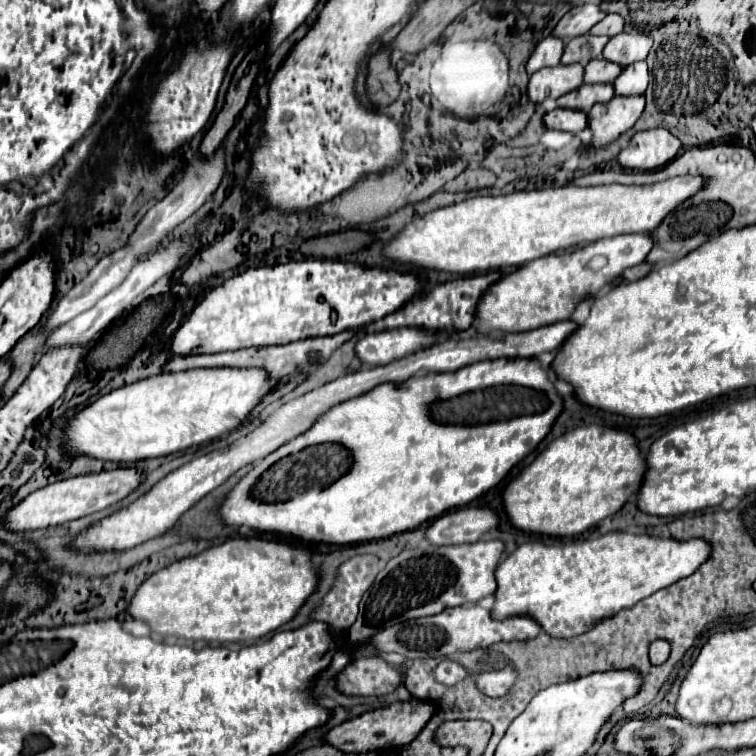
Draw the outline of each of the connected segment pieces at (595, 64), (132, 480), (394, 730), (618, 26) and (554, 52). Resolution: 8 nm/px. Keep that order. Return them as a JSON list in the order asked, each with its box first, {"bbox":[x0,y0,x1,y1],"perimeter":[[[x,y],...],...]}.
[{"bbox":[584,59,622,83],"perimeter":[[[592,59],[584,67],[584,83],[612,83],[620,75],[622,67],[606,59]]]},{"bbox":[4,469,144,531],"perimeter":[[[114,469],[114,471],[102,471],[92,475],[80,475],[64,481],[56,481],[52,485],[46,485],[34,493],[30,493],[26,499],[22,499],[18,505],[14,505],[4,515],[4,527],[8,531],[34,531],[44,529],[52,525],[62,525],[66,521],[102,511],[120,499],[124,499],[130,491],[134,491],[144,479],[144,473],[140,469]]]},{"bbox":[322,699,436,753],"perimeter":[[[412,699],[406,703],[394,703],[390,707],[368,711],[368,713],[362,713],[354,719],[348,719],[348,721],[336,725],[322,737],[322,741],[344,753],[368,753],[368,751],[376,751],[376,749],[392,749],[392,747],[408,745],[412,739],[416,739],[420,729],[424,729],[424,725],[434,715],[434,711],[436,711],[436,707],[432,703],[424,703],[424,701]]]},{"bbox":[588,13,624,37],"perimeter":[[[610,13],[600,23],[596,23],[592,27],[592,31],[588,31],[588,33],[590,35],[608,35],[608,37],[614,37],[614,35],[622,33],[622,29],[624,29],[624,17]]]},{"bbox":[526,37,564,75],"perimeter":[[[546,37],[542,39],[536,49],[532,51],[528,63],[526,63],[526,71],[528,75],[544,69],[544,67],[556,67],[560,63],[564,51],[564,41],[556,39],[556,37]]]}]

